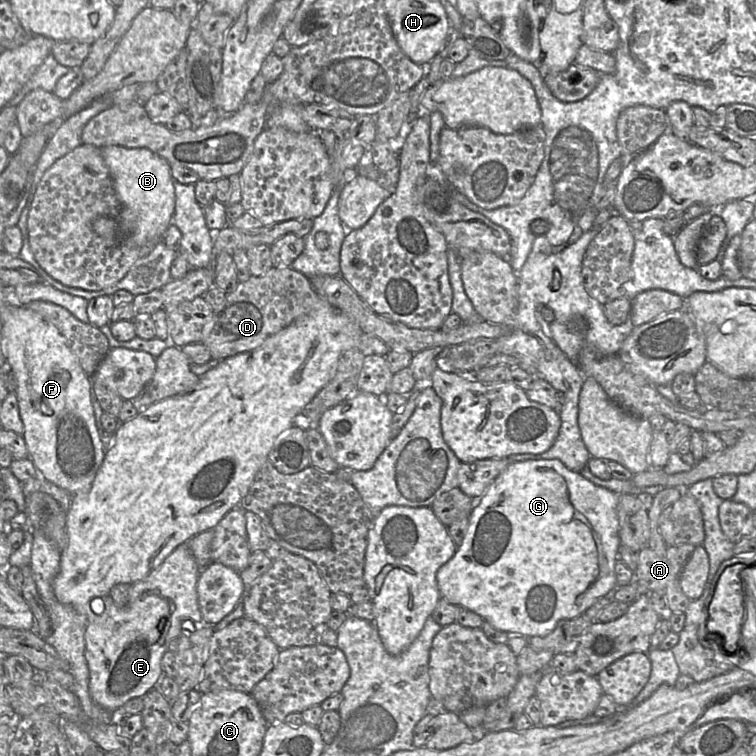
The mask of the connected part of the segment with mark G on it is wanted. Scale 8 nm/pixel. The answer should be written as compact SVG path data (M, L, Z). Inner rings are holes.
M527 459L511 462L489 485L485 493L476 500L470 513L469 524L461 544L454 556L439 568L436 574L437 585L444 598L452 605L464 607L487 621L494 628L512 636L531 638L550 634L560 620L573 619L583 614L598 598L604 597L611 589L618 589L615 576L615 563L620 547L619 522L617 515L618 496L613 491L593 484L579 472L568 469L558 459Z

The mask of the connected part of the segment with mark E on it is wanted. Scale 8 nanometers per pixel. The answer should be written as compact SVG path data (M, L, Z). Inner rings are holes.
M181 544L165 558L161 565L145 578L131 585L126 607L117 607L110 595L96 597L87 605L85 658L89 668L89 693L96 704L110 712L123 715L123 706L129 700L144 697L147 692L157 687L165 676L161 659L168 651L170 641L183 634L182 623L191 620L195 631L207 625L202 619L198 604L196 586L200 571L187 544Z

